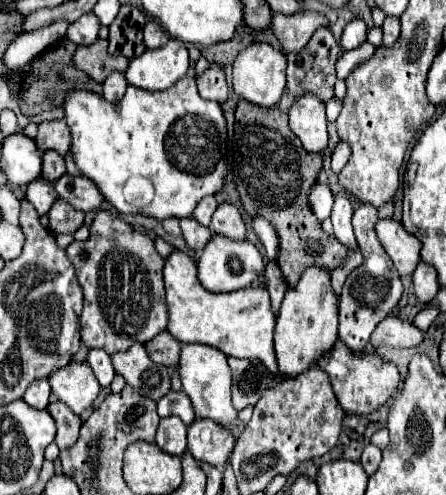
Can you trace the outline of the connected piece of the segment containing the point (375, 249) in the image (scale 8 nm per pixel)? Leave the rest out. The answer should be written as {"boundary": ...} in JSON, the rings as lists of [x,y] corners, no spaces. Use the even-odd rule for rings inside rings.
{"boundary":[[[362,204],[352,216],[352,228],[356,234],[356,242],[364,254],[364,262],[346,278],[346,284],[342,288],[338,336],[354,352],[364,350],[374,328],[392,312],[392,308],[400,302],[400,296],[402,296],[400,274],[396,272],[390,256],[386,254],[386,250],[382,248],[382,244],[374,232],[376,222],[378,222],[378,210],[370,204]]]}

